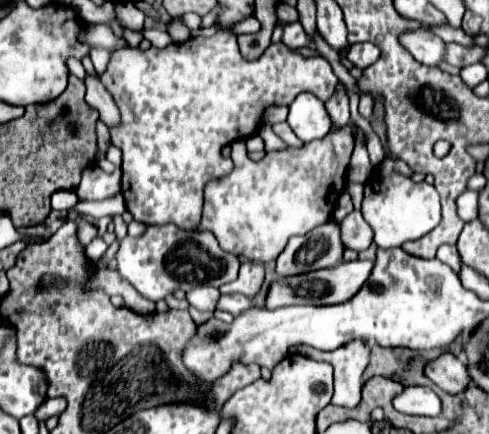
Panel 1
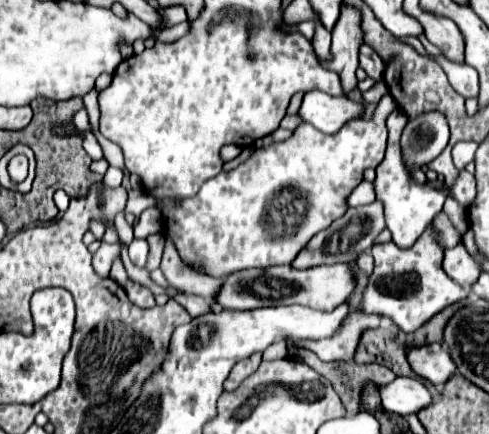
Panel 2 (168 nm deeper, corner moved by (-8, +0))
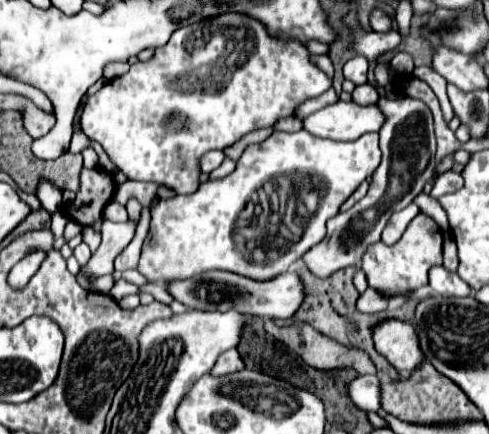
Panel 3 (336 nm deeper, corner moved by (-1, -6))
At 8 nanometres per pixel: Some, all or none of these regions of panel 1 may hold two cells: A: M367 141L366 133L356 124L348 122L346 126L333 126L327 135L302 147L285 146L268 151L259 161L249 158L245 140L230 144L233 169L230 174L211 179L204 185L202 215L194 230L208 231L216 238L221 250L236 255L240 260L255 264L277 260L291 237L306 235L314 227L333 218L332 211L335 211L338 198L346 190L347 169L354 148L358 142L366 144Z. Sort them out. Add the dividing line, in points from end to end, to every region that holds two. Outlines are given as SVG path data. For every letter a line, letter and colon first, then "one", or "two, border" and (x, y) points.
A: one

